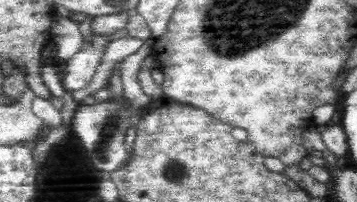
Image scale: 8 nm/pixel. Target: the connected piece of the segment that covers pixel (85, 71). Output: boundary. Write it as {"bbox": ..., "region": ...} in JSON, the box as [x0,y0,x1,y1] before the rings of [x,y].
{"bbox":[66,30,112,91],"region":[[[92,30],[83,40],[78,51],[66,61],[66,88],[74,91],[86,87],[98,71],[97,67],[102,65],[102,59],[112,42],[112,34]]]}

